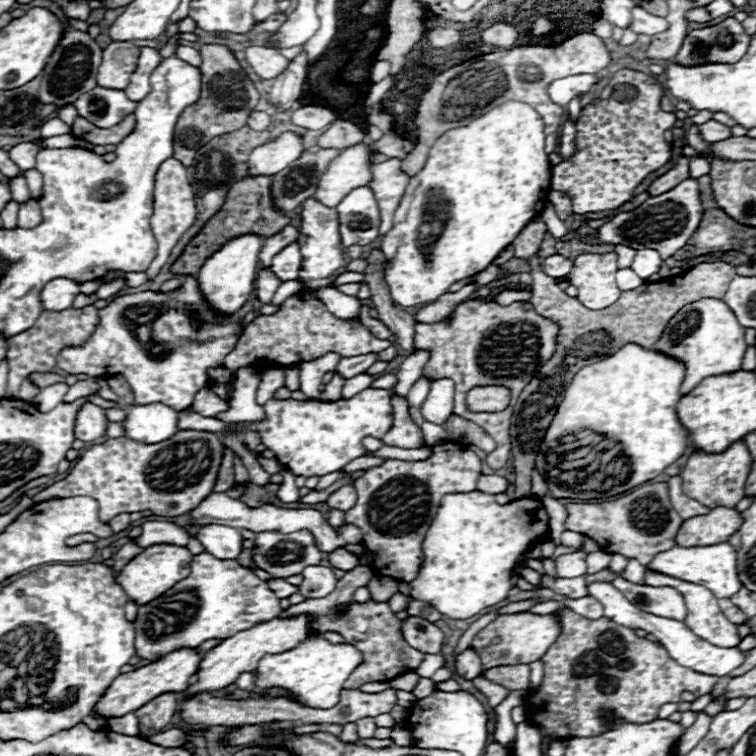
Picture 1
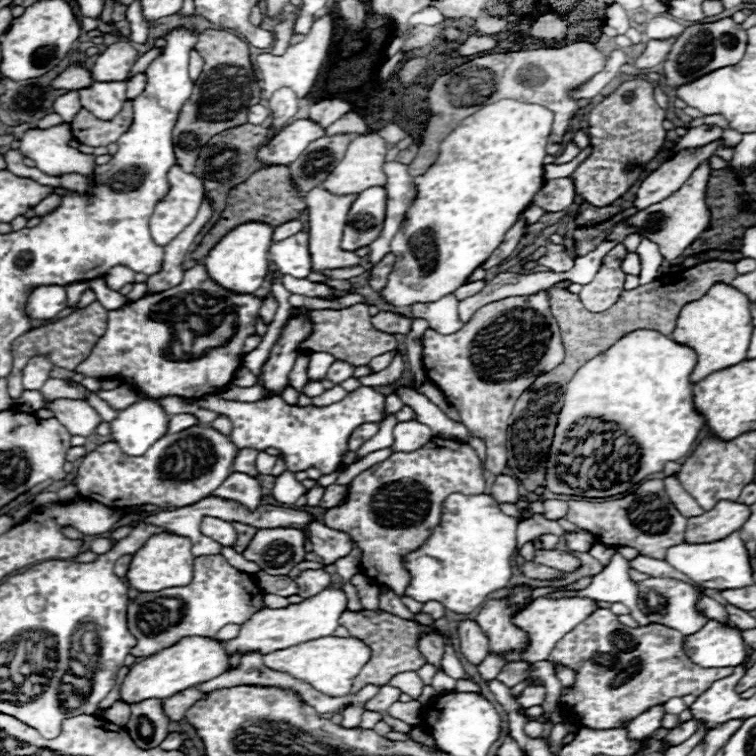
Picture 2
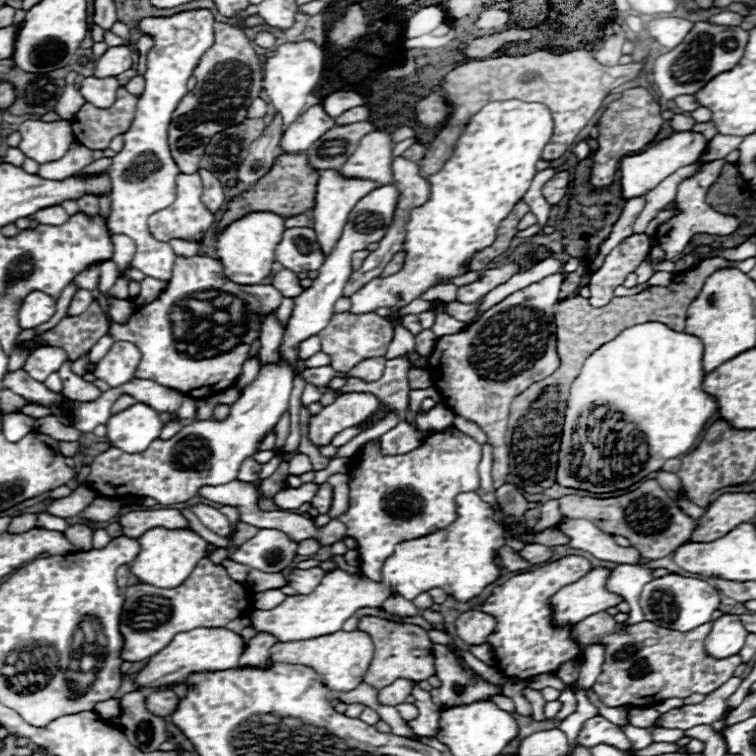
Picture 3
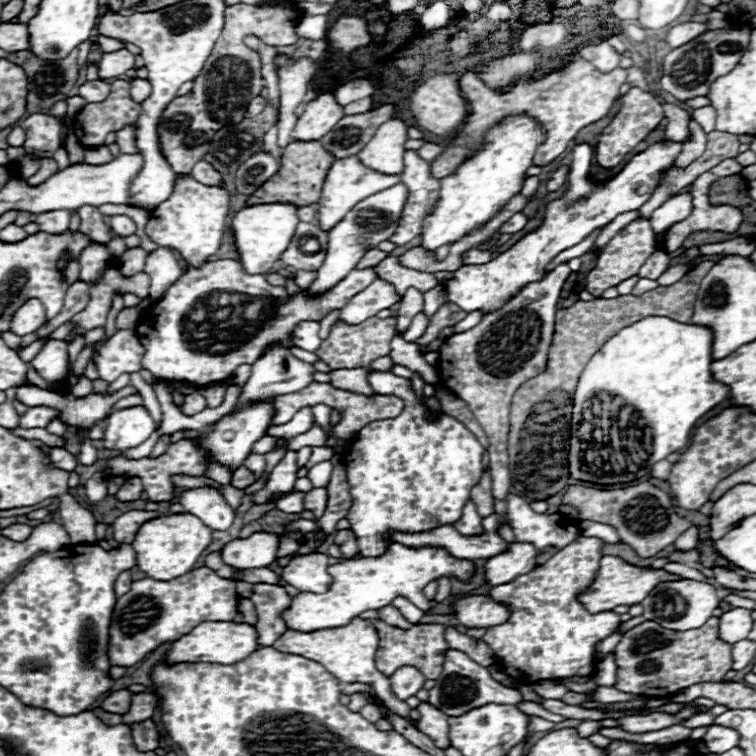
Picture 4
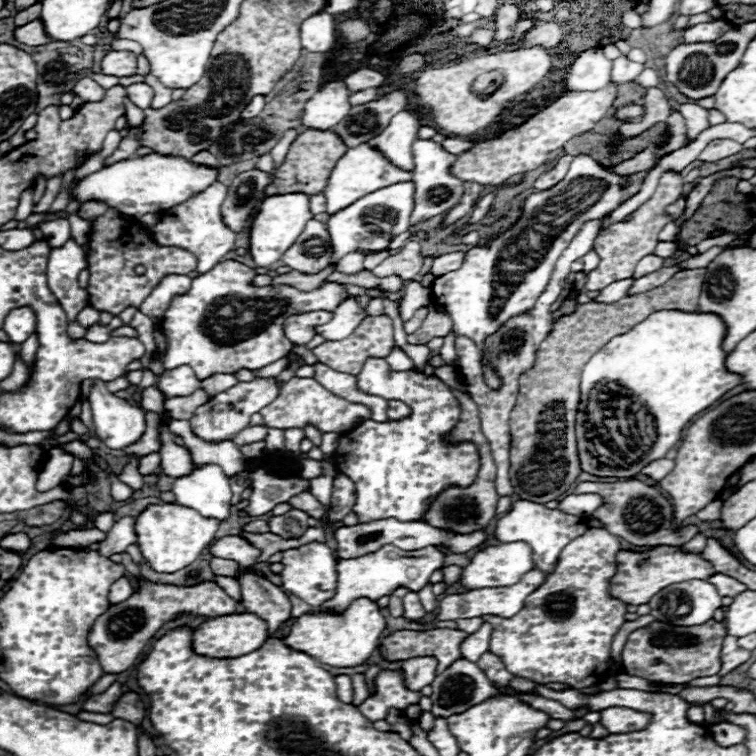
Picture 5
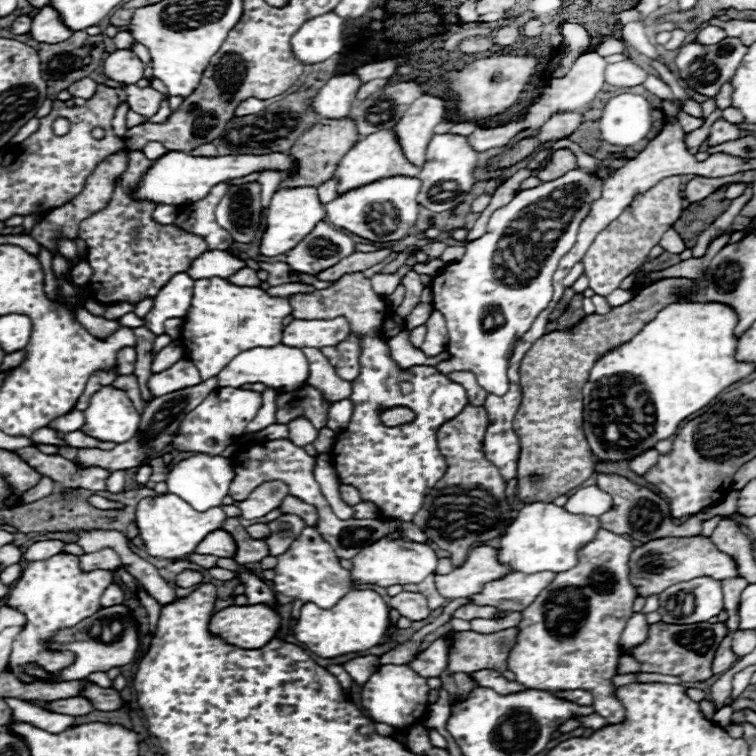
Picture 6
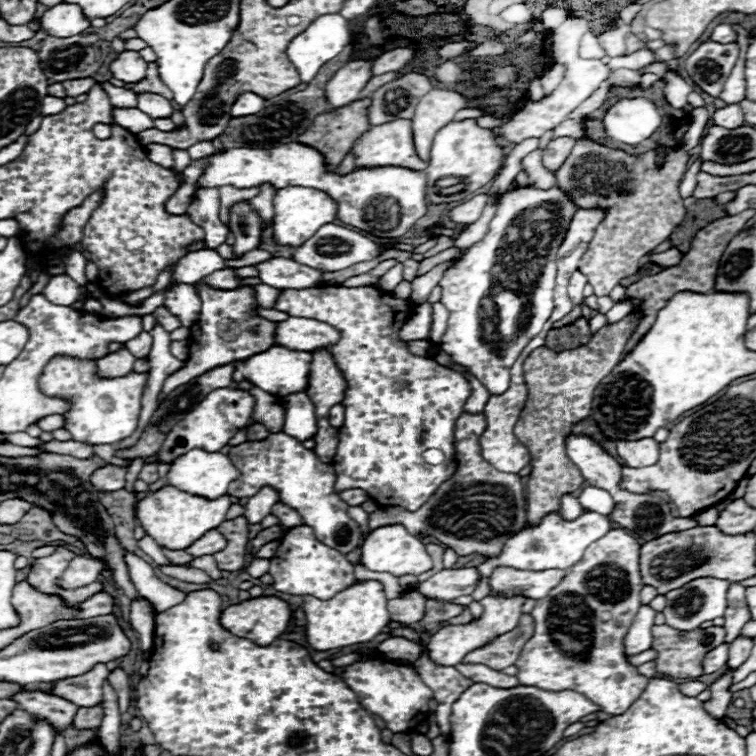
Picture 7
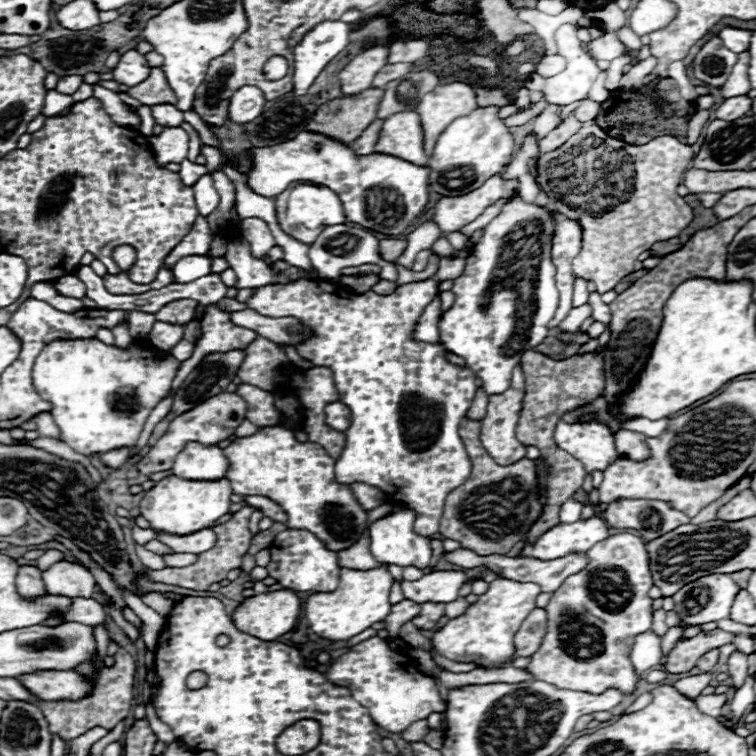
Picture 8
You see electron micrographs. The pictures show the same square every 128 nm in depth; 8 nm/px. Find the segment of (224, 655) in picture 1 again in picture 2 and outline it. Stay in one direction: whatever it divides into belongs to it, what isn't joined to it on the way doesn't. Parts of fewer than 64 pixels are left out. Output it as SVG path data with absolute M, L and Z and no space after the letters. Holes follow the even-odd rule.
M334 586L328 590L322 590L316 594L316 598L306 598L300 604L292 604L280 610L260 610L252 620L248 620L242 628L240 634L234 640L224 642L224 650L228 656L232 654L242 654L246 656L248 652L260 652L268 654L274 650L284 650L314 638L322 636L332 636L332 632L338 628L338 618L346 608L346 596L342 590L336 590Z

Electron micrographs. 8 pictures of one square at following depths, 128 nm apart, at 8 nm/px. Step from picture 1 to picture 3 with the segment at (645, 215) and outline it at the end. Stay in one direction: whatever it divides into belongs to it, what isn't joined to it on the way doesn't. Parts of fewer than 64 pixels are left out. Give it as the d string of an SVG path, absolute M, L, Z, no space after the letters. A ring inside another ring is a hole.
M726 160L706 162L706 164L700 166L700 170L692 178L686 178L678 186L678 192L676 192L676 198L674 198L674 204L672 204L674 208L678 208L678 212L670 220L666 220L664 224L660 224L658 230L656 230L656 242L666 252L668 260L680 256L682 250L686 248L686 244L692 240L694 234L706 232L706 234L726 236L726 234L730 234L730 232L734 232L738 228L738 220L734 216L720 214L720 212L712 210L712 206L706 204L706 192L710 188L710 184L714 184L714 180L720 176L720 170L722 170L724 164L726 164Z

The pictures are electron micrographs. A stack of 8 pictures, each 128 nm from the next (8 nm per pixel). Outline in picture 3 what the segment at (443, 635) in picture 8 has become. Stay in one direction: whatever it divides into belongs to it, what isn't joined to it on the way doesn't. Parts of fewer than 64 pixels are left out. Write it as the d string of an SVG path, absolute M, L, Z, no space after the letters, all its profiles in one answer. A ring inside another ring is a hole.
M400 678L400 680L392 682L392 686L378 690L378 702L386 704L386 706L396 706L396 704L402 704L406 700L406 696L410 696L410 692L412 692L412 680Z

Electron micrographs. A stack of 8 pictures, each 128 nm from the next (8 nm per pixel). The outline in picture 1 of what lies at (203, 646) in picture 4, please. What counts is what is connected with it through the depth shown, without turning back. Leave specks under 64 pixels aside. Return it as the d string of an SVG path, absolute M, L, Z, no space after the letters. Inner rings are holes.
M178 650L174 654L164 656L160 662L152 662L144 668L138 668L134 672L126 672L120 674L116 678L116 682L112 682L106 692L100 696L100 700L96 702L94 710L96 714L104 716L104 718L120 718L128 712L134 712L138 708L142 708L146 702L150 702L152 698L166 694L166 692L182 692L188 686L188 678L192 674L196 674L198 664L202 660L202 654L198 654L196 650Z

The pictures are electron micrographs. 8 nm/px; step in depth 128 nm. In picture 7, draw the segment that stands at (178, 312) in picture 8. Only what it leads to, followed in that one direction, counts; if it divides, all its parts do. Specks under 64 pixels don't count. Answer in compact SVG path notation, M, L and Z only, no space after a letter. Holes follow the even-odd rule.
M160 306L158 310L154 310L152 312L152 316L164 326L164 330L168 330L168 332L172 332L172 330L176 330L176 328L180 328L182 324L180 324L180 320L176 318L176 316L172 316L164 306Z

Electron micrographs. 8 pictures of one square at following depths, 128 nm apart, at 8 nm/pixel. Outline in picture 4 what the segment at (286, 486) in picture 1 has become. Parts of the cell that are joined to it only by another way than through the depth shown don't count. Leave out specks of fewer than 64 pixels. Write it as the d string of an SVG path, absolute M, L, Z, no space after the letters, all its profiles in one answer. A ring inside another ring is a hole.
M294 492L294 494L288 494L288 496L284 496L284 498L280 498L280 500L276 500L276 508L278 510L282 510L282 512L288 512L288 514L298 514L298 512L302 512L304 510L304 498L306 494L304 492Z

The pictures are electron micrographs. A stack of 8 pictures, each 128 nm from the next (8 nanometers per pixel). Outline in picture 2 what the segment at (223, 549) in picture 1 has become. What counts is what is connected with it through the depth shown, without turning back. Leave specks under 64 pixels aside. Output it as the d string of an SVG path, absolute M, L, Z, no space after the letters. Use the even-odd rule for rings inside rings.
M204 518L202 522L202 534L218 542L220 546L234 546L236 544L236 530L230 522L224 522L220 518Z

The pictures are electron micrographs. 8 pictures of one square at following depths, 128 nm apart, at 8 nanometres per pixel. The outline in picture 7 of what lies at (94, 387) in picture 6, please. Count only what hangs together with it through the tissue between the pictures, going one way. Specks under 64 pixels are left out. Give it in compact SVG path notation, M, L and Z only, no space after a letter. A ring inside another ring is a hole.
M124 348L120 352L108 354L104 358L100 358L96 362L96 374L100 378L118 378L118 376L126 376L128 372L132 372L132 364L134 364L134 356Z

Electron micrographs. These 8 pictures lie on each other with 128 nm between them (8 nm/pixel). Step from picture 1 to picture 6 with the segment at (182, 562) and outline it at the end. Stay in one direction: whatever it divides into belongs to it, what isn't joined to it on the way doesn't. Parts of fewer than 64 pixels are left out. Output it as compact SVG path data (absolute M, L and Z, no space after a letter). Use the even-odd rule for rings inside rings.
M162 494L156 498L144 498L140 500L136 508L136 526L140 530L140 538L148 550L150 556L162 558L162 560L184 560L190 556L196 546L214 530L220 530L226 520L226 514L222 508L196 512L188 502L182 498L176 498L176 494Z

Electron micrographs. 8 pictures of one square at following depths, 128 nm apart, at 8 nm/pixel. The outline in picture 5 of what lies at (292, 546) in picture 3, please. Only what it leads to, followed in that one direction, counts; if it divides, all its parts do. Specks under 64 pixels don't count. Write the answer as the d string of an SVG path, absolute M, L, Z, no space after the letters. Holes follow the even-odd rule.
M224 536L220 540L216 540L210 548L212 556L224 558L224 560L234 560L240 566L254 566L258 562L260 550L254 548L252 544L248 544L244 538L240 536Z

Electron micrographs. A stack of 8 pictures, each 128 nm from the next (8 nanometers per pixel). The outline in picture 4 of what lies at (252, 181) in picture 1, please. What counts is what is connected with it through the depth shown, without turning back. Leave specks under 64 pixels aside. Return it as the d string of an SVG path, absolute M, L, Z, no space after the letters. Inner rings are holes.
M292 142L282 150L282 160L280 160L280 170L268 180L264 182L250 198L248 198L248 206L254 204L292 204L296 208L302 206L310 206L316 204L320 200L320 192L322 192L322 184L324 178L332 166L334 158L330 158L330 154L320 146L320 142Z

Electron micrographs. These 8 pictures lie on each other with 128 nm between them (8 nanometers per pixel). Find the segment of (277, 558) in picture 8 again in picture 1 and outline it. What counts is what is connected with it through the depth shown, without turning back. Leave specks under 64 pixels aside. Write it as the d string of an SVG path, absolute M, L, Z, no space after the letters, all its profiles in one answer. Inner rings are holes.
M308 566L302 574L304 574L304 580L298 588L300 588L300 594L306 598L322 598L330 594L338 582L334 570L326 566Z

